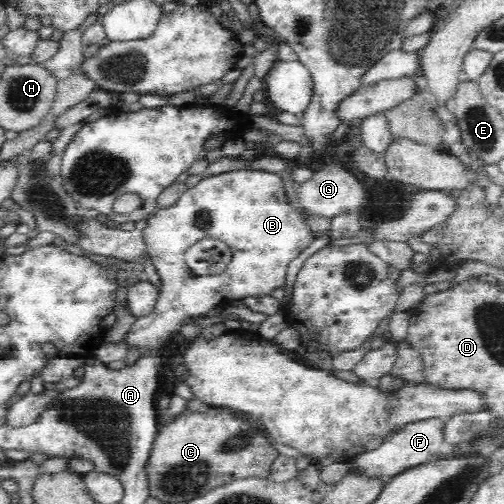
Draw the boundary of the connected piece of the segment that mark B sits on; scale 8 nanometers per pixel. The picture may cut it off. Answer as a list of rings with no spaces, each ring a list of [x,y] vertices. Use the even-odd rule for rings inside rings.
[[[234,170],[203,177],[198,184],[188,187],[174,204],[157,207],[149,214],[143,238],[146,256],[152,260],[160,278],[160,288],[157,288],[159,295],[154,310],[148,316],[137,318],[122,340],[130,354],[136,352],[141,357],[157,354],[166,342],[174,338],[183,323],[194,316],[203,315],[216,306],[223,307],[232,299],[264,296],[282,287],[290,261],[314,241],[301,216],[290,206],[281,177],[262,170]],[[202,238],[216,238],[230,247],[230,264],[220,274],[197,277],[184,260],[190,246]]]

